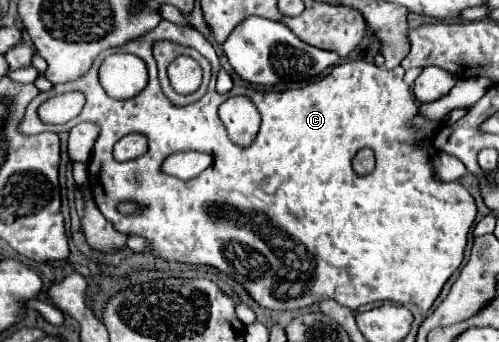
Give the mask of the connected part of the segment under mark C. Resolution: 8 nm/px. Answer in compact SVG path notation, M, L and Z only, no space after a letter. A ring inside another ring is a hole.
M161 19L161 23L153 29L153 31L147 31L145 35L137 37L137 39L131 39L127 41L125 45L119 45L119 47L113 47L113 49L107 49L103 53L99 53L91 65L91 69L75 79L75 81L69 81L69 83L61 83L53 85L53 89L45 92L40 92L27 107L25 111L25 117L19 121L19 133L21 135L37 135L37 133L43 133L43 131L53 131L53 133L61 133L61 131L69 131L71 127L75 127L77 123L83 123L83 121L89 121L89 123L95 123L99 127L99 137L97 137L97 143L95 143L95 151L87 163L87 171L89 171L89 187L91 187L91 193L93 193L93 201L97 203L99 211L113 223L113 227L131 237L131 235L137 235L137 237L143 237L147 241L147 249L151 251L153 257L161 259L161 261L177 261L177 263L187 263L187 265L211 265L215 269L219 269L221 273L229 275L231 279L235 279L251 297L253 301L263 307L263 309L273 309L273 311L299 311L299 309L305 309L305 307L311 307L313 303L317 301L323 301L323 299L335 299L337 303L345 305L345 307L359 307L359 305L365 305L365 303L373 303L373 301L393 301L393 303L413 303L419 307L421 315L425 315L429 309L431 309L431 303L439 297L443 285L447 283L447 279L457 271L457 267L461 265L463 261L463 251L465 251L465 245L467 245L467 235L469 235L469 229L475 221L475 215L477 215L477 205L475 205L475 199L471 197L471 193L459 183L439 183L433 179L433 173L431 173L431 159L427 155L427 149L425 149L425 141L427 137L413 127L413 119L417 117L419 113L419 107L415 105L415 97L409 89L409 85L403 81L403 75L405 75L405 69L399 65L391 71L383 69L383 67L375 67L373 63L367 63L367 61L345 61L341 65L335 65L331 69L331 73L323 79L318 79L301 87L301 89L285 89L285 91L257 91L257 89L251 89L251 87L237 87L237 89L231 89L231 93L227 95L219 95L215 91L215 73L219 69L219 59L217 59L217 53L213 49L213 45L191 25L175 25L167 19ZM157 39L169 39L169 41L175 41L185 47L193 47L197 49L199 53L203 53L203 57L207 57L211 63L213 63L213 77L211 77L211 83L209 83L209 89L207 93L187 105L187 107L177 107L173 105L161 91L159 87L159 81L157 81L157 63L151 55L151 45L153 41ZM111 53L133 53L137 57L141 57L145 63L147 63L147 69L151 71L151 85L147 85L147 89L143 93L139 93L135 99L129 99L129 101L117 101L117 99L111 99L99 85L99 79L97 79L97 69L101 65L101 61L111 55ZM73 89L79 89L87 95L87 103L81 111L79 117L71 119L69 123L63 123L63 125L47 125L43 123L39 117L37 117L37 107L41 103L45 102L52 96L57 94L65 93L65 91L73 91ZM229 95L247 95L255 107L259 109L261 113L261 129L255 137L255 141L249 145L249 147L239 147L237 143L233 143L227 135L227 129L223 125L223 121L219 119L217 115L217 109L219 105L229 97ZM131 131L145 131L145 135L149 137L149 153L145 153L143 157L139 159L133 159L133 161L115 161L113 159L113 145L125 137L127 133ZM361 147L371 147L373 151L377 151L377 167L373 173L365 175L365 177L357 177L351 169L351 159L355 157L355 153L361 149ZM183 149L199 149L203 153L211 153L213 155L213 165L209 169L205 169L199 177L191 179L191 181L179 181L175 177L167 177L161 173L161 163L167 155L171 153L177 153L177 151L183 151ZM119 201L137 201L145 207L145 211L141 215L133 215L133 217L125 217L125 215L119 215L117 213L117 203Z

